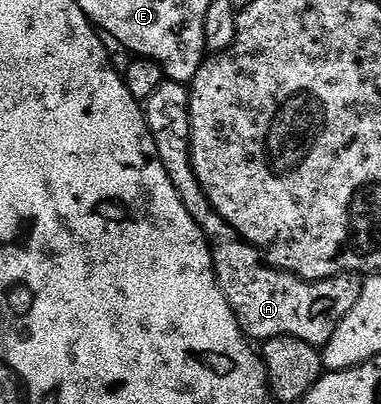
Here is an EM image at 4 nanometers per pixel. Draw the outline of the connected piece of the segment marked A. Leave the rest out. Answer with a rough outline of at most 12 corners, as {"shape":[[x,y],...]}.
{"shape":[[190,91],[144,104],[164,172],[210,244],[245,336],[319,348],[363,275],[309,282],[265,263],[216,212],[190,159]]}

